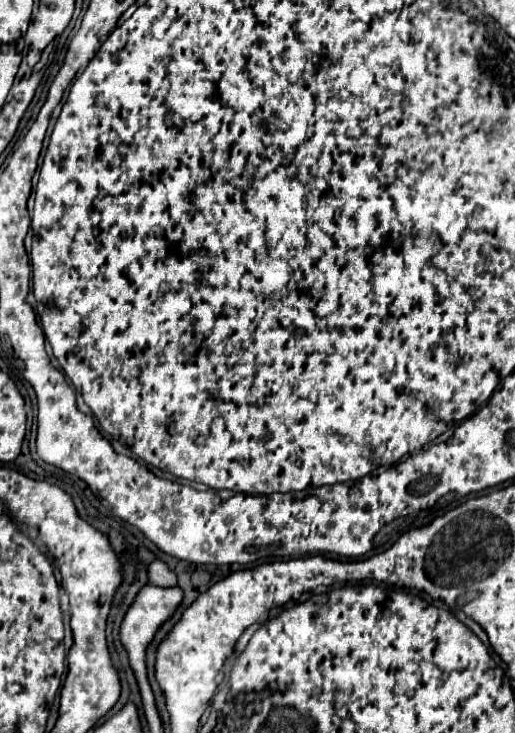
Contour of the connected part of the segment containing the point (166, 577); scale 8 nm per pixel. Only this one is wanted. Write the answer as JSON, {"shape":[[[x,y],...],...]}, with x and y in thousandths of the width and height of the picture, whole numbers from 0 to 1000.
{"shape":[[[297,765],[289,771],[289,795],[305,801],[340,801],[344,787],[336,779],[328,779],[328,774],[317,765]]]}

